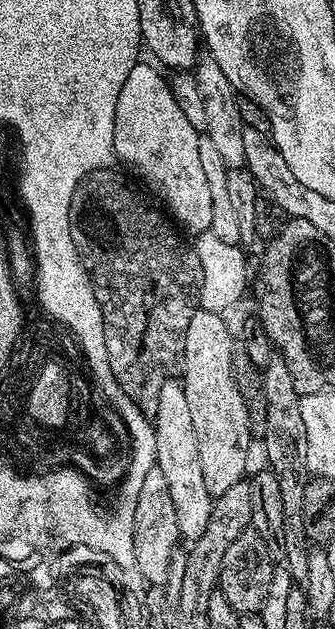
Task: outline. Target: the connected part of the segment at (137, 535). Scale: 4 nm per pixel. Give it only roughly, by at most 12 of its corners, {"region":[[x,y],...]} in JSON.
{"region":[[152,466],[134,504],[134,560],[163,587],[181,545],[174,499]]}

